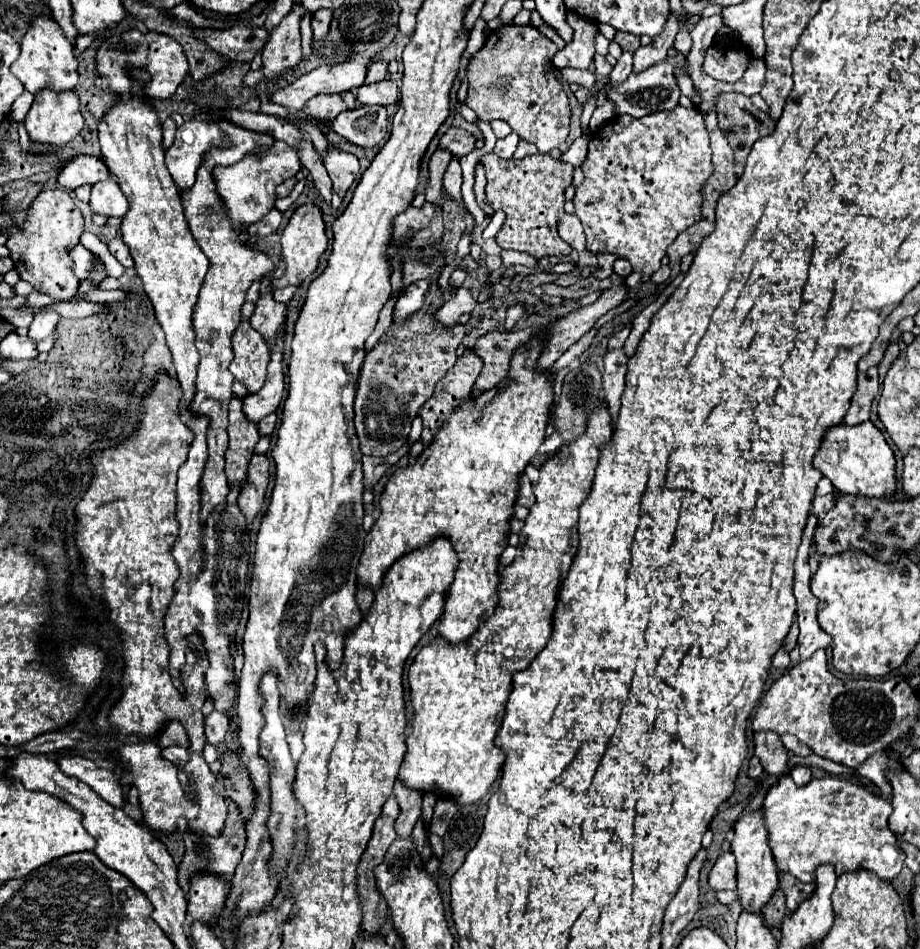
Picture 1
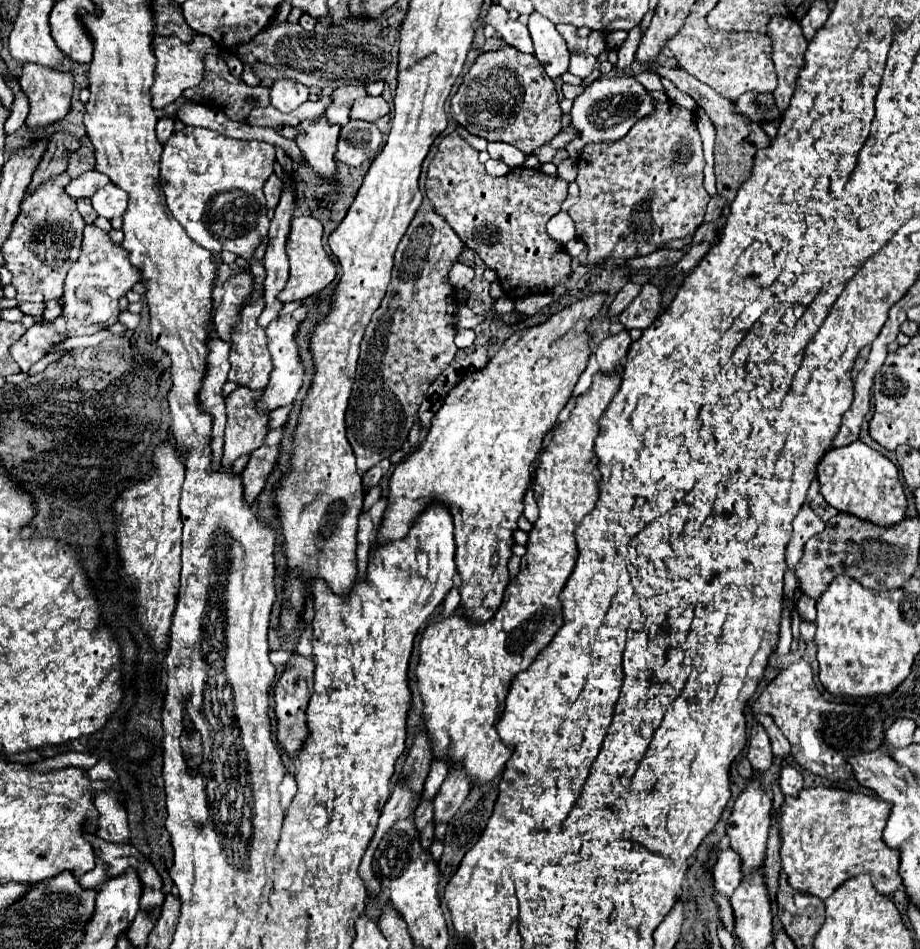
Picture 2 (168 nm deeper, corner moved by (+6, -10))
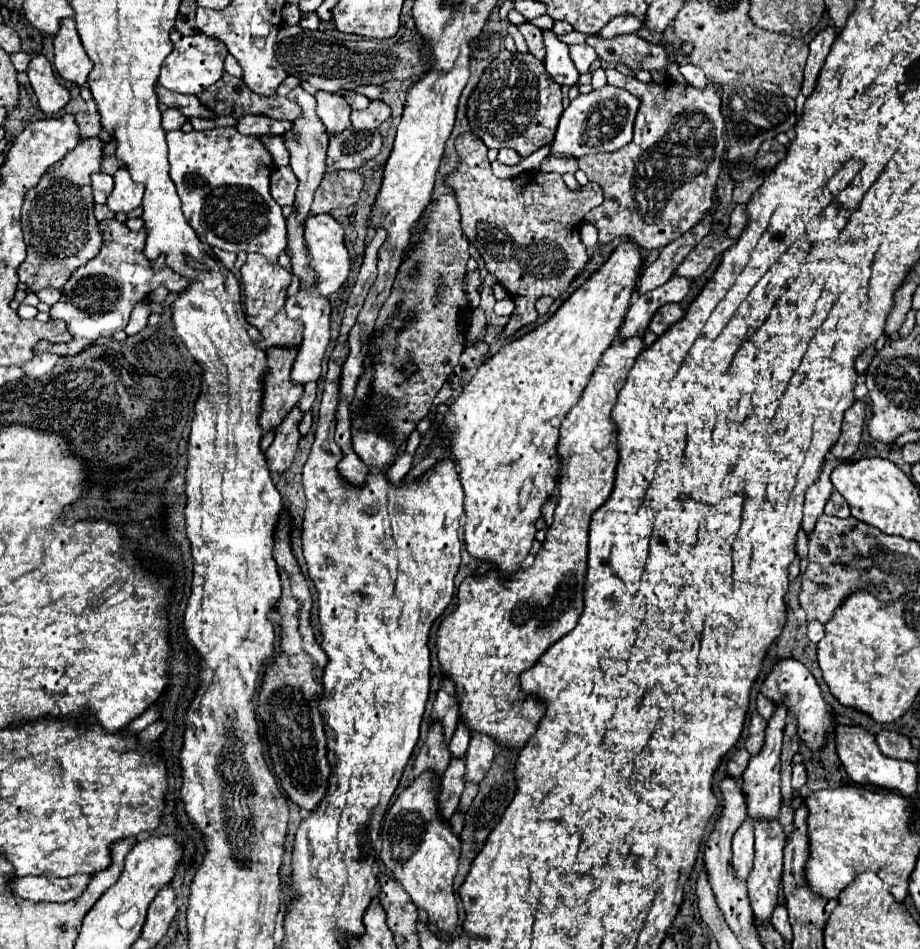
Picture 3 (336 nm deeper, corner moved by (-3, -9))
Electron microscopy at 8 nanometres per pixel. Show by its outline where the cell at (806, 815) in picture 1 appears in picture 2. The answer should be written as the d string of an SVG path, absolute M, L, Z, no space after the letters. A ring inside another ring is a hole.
M815 787L815 789L803 789L797 797L785 795L785 801L775 811L775 817L777 817L777 831L781 841L781 861L783 861L781 865L789 877L789 885L795 887L797 891L815 895L819 899L827 899L847 879L859 873L869 873L873 875L873 887L879 893L889 895L897 891L903 883L899 875L899 853L889 849L881 839L889 811L891 811L891 805L881 799L875 799L863 793L843 791L843 789Z

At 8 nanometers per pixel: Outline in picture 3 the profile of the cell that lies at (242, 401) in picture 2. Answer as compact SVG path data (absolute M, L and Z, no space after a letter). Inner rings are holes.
M270 348L266 350L270 376L264 378L264 410L260 416L260 426L266 432L274 430L288 410L302 398L304 386L292 382L290 372L298 348Z

